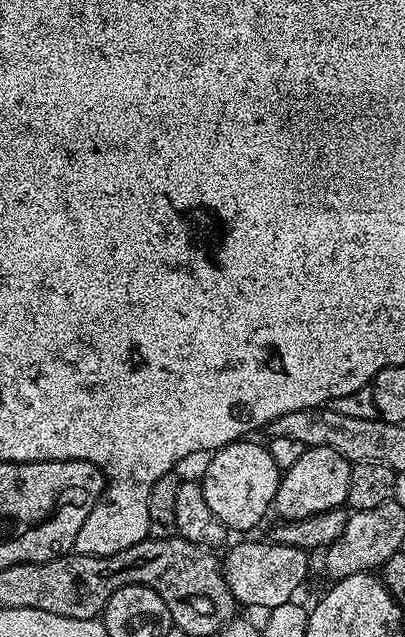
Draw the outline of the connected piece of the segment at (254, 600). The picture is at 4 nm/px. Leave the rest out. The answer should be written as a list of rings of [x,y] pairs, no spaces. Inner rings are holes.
[[[273,540],[267,542],[238,542],[225,551],[222,575],[226,578],[235,603],[242,606],[259,606],[273,612],[295,597],[310,570],[311,555],[300,548],[281,546]]]

